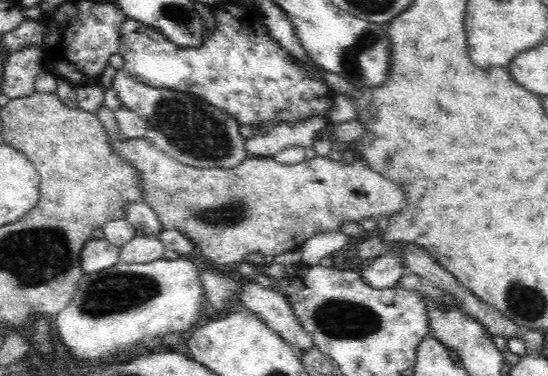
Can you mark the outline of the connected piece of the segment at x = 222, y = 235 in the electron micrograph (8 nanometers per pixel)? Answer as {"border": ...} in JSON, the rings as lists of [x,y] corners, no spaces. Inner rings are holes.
{"border":[[[108,136],[108,141],[110,141],[114,153],[118,153],[118,155],[120,155],[122,159],[126,159],[134,169],[138,169],[138,171],[142,173],[142,186],[140,186],[140,189],[142,189],[142,200],[154,209],[164,229],[178,229],[182,234],[189,237],[194,244],[202,248],[205,259],[220,265],[250,263],[249,255],[252,254],[252,252],[259,252],[264,258],[273,259],[277,254],[301,248],[304,242],[311,236],[314,236],[314,234],[330,232],[332,230],[341,231],[340,228],[345,222],[353,221],[360,224],[363,218],[373,218],[377,222],[381,216],[385,216],[390,220],[394,215],[397,215],[401,211],[400,208],[404,206],[404,192],[400,192],[400,188],[398,188],[396,184],[392,184],[390,180],[386,180],[381,174],[376,174],[376,171],[372,170],[365,160],[356,159],[356,161],[352,163],[346,163],[342,160],[334,161],[327,156],[316,155],[314,158],[306,159],[304,162],[295,165],[286,165],[276,162],[273,157],[260,158],[258,156],[248,156],[238,164],[238,166],[234,166],[234,168],[196,168],[182,164],[179,160],[174,160],[165,152],[162,152],[157,146],[154,146],[154,143],[147,137],[135,139],[124,138],[119,140]]]}

